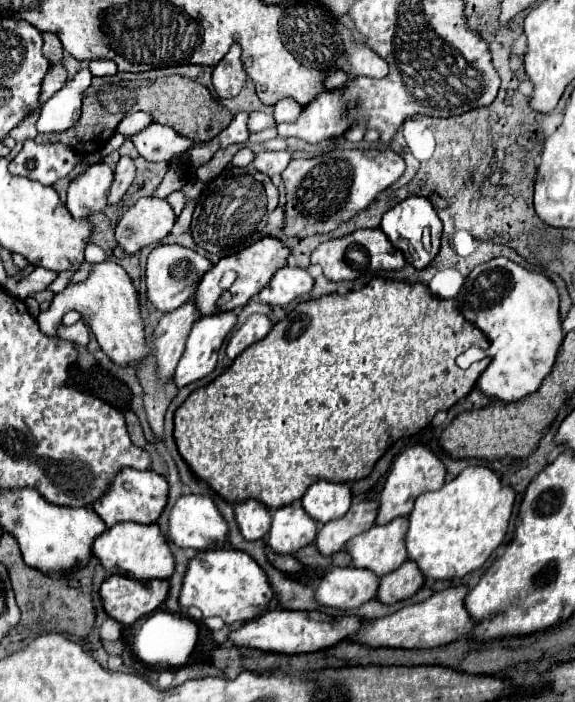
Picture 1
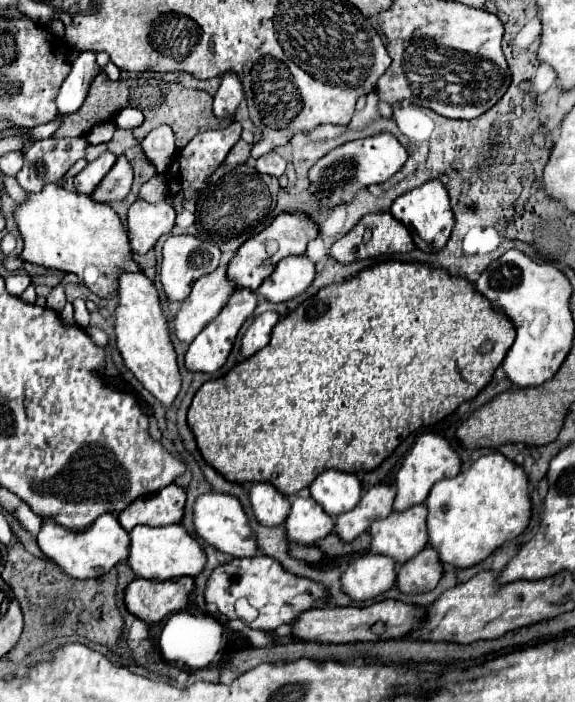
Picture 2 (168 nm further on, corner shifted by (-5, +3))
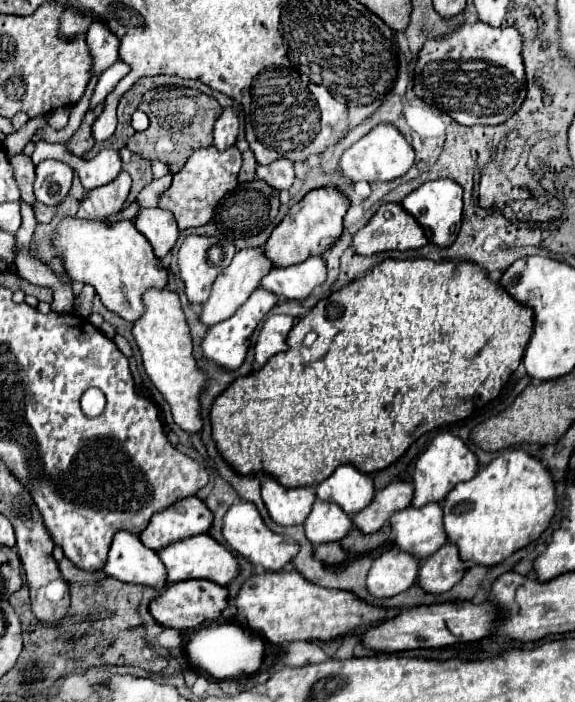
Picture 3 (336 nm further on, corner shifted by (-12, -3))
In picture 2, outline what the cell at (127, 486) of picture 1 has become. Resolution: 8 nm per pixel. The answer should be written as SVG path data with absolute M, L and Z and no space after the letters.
M169 484L159 492L137 498L129 508L119 512L119 524L129 532L137 524L149 526L167 526L183 518L185 508L185 490L177 484Z

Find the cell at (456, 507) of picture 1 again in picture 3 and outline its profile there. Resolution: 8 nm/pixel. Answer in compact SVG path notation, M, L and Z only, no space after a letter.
M504 450L496 460L482 468L472 480L458 484L442 502L444 506L444 528L448 540L460 550L464 562L476 562L494 566L514 554L516 550L538 540L540 534L550 526L556 512L556 488L548 468L526 450Z

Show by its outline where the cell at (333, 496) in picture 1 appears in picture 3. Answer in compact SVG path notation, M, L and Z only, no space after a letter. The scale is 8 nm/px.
M342 464L336 472L318 484L316 496L324 502L336 502L346 514L364 510L374 498L370 474L362 474L352 464Z

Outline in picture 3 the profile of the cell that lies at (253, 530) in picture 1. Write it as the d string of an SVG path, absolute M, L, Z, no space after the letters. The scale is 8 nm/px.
M268 476L262 482L262 498L270 512L270 518L276 524L292 526L302 524L308 518L316 494L312 492L310 486L284 488L276 478Z

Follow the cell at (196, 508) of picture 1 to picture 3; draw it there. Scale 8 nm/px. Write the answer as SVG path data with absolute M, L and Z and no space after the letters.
M236 502L228 508L226 516L224 516L224 530L222 530L224 538L228 540L228 544L242 556L246 556L252 564L264 568L264 570L272 570L272 572L278 572L282 570L286 564L292 562L292 558L298 554L300 546L296 546L296 540L294 538L288 538L288 536L282 536L282 534L276 534L272 532L260 512L256 510L256 506L252 506L250 502Z

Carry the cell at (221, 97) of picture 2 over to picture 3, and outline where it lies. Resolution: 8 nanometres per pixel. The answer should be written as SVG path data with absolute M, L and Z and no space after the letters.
M226 108L222 112L222 116L216 120L216 126L214 126L214 146L224 152L228 150L230 146L234 146L236 142L236 136L238 136L238 116L232 108Z

